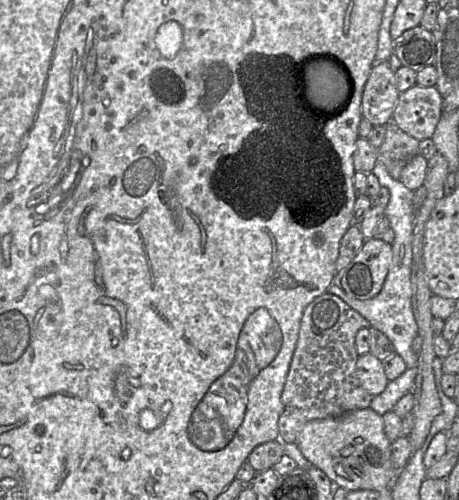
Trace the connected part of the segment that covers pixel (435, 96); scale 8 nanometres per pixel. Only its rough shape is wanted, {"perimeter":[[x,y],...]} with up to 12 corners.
{"perimeter":[[436,86],[400,93],[392,121],[418,141],[442,115]]}

